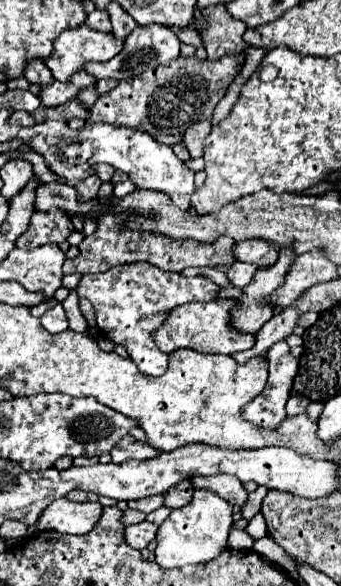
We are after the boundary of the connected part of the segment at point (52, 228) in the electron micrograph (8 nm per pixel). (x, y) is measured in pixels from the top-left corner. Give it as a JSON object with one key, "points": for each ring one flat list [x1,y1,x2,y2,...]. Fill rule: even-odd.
{"points":[[52,208,48,212,35,211,31,217,27,233,17,239,21,249,39,247,45,243,63,243,73,231,73,223,64,211]]}

